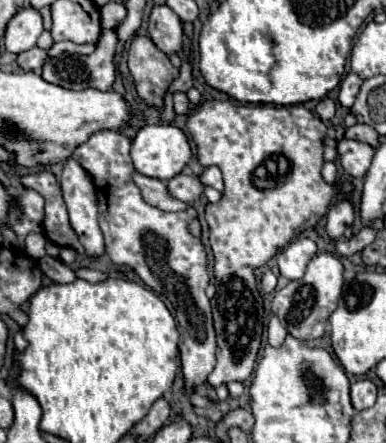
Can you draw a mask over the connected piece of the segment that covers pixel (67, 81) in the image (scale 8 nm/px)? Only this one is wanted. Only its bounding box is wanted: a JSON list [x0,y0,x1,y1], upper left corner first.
[42,32,116,90]

